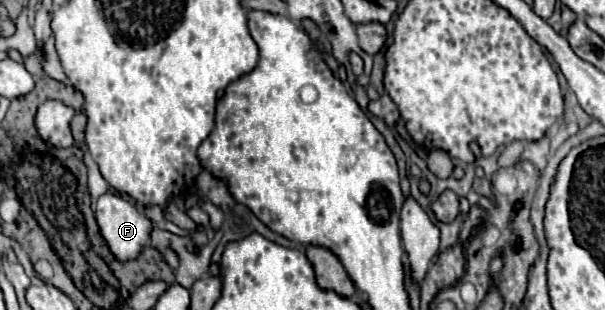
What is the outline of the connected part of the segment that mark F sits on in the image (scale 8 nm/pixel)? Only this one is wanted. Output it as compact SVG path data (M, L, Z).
M104 193L96 201L96 221L116 259L128 261L140 255L148 243L152 223L126 197Z

